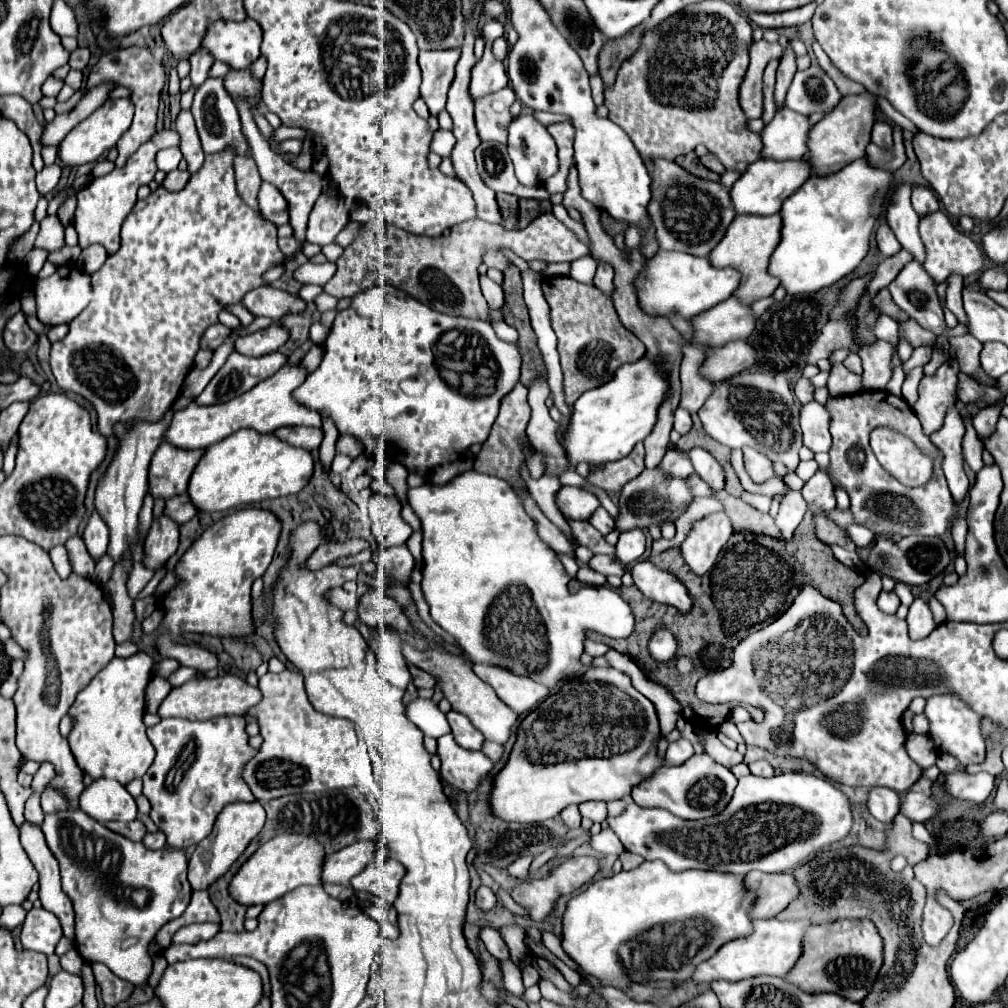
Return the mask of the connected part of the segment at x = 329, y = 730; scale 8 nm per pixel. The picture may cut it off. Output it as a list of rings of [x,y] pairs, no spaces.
[[[267,672],[259,678],[259,690],[263,700],[251,708],[249,714],[255,716],[261,726],[263,746],[243,770],[243,778],[249,784],[253,796],[259,802],[267,802],[287,794],[361,786],[367,798],[373,800],[373,808],[379,820],[381,786],[373,776],[369,746],[365,740],[358,739],[353,724],[345,718],[317,712],[305,696],[303,676],[299,672]]]

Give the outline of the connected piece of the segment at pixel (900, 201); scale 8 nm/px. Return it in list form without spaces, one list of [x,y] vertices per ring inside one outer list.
[[[899,182],[895,186],[893,196],[889,200],[889,206],[885,210],[885,218],[891,226],[891,230],[895,232],[897,240],[901,242],[901,246],[905,250],[909,250],[917,262],[923,264],[925,248],[923,248],[923,242],[919,238],[919,230],[917,230],[919,216],[911,208],[909,198],[911,198],[911,184]]]

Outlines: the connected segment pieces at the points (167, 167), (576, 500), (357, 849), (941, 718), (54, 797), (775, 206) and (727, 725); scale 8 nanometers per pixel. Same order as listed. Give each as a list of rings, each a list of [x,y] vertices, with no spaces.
[[[171,146],[171,148],[165,148],[157,154],[157,168],[163,170],[163,172],[171,172],[179,166],[181,162],[181,150],[177,146]]]
[[[563,486],[557,492],[555,502],[559,512],[569,520],[589,520],[589,516],[599,508],[599,500],[591,492],[573,486]]]
[[[355,842],[339,852],[327,854],[323,858],[321,880],[323,884],[349,884],[349,880],[359,874],[381,848],[377,842]]]
[[[931,696],[927,698],[925,716],[929,720],[929,736],[941,754],[949,754],[959,760],[961,766],[979,764],[985,760],[985,740],[981,736],[981,718],[957,696]]]
[[[46,787],[41,794],[41,808],[45,812],[57,812],[57,810],[67,810],[68,802],[57,790]]]
[[[757,160],[747,166],[747,170],[739,176],[739,180],[733,184],[729,196],[735,214],[755,214],[755,216],[769,216],[777,214],[781,210],[781,204],[785,198],[789,198],[807,178],[811,176],[811,170],[803,160]]]
[[[731,721],[723,722],[719,727],[719,731],[726,734],[729,738],[734,739],[738,744],[744,742],[736,725]]]

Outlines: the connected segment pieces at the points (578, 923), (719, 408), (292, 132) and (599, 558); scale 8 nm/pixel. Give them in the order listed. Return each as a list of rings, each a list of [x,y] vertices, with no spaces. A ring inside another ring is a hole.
[[[655,860],[655,862],[643,862],[639,868],[629,870],[629,872],[619,872],[611,878],[601,878],[589,884],[587,890],[583,890],[581,894],[573,896],[567,902],[567,910],[561,918],[563,922],[563,932],[561,932],[561,946],[565,950],[565,954],[587,974],[593,976],[601,982],[601,986],[615,986],[619,990],[627,990],[631,984],[637,982],[651,982],[651,980],[689,980],[689,976],[693,974],[695,966],[701,964],[703,960],[711,958],[721,946],[723,942],[731,942],[735,938],[743,938],[751,934],[751,920],[747,916],[747,910],[751,908],[755,900],[753,892],[747,892],[743,886],[743,876],[735,876],[735,874],[721,874],[721,872],[705,872],[705,870],[685,870],[685,872],[673,872],[669,870],[663,862]]]
[[[741,372],[739,376],[733,376],[731,380],[717,382],[711,396],[699,410],[699,418],[703,424],[703,430],[707,430],[707,436],[717,440],[719,444],[727,448],[741,448],[741,446],[751,446],[765,454],[771,460],[779,460],[787,466],[789,472],[795,472],[799,464],[799,448],[803,446],[801,442],[801,428],[799,428],[799,402],[795,400],[793,390],[789,388],[787,378],[781,374],[761,374],[761,372]]]
[[[281,126],[279,130],[275,130],[275,138],[277,140],[287,140],[287,138],[297,138],[297,140],[305,140],[307,138],[307,132],[303,132],[301,128],[287,128],[287,126]]]
[[[597,554],[597,556],[593,556],[593,558],[591,558],[591,562],[589,562],[589,566],[591,566],[593,570],[601,572],[603,576],[609,576],[609,574],[623,576],[623,574],[625,574],[625,570],[623,570],[621,562],[619,562],[619,560],[615,560],[613,556],[607,556],[607,554]]]

